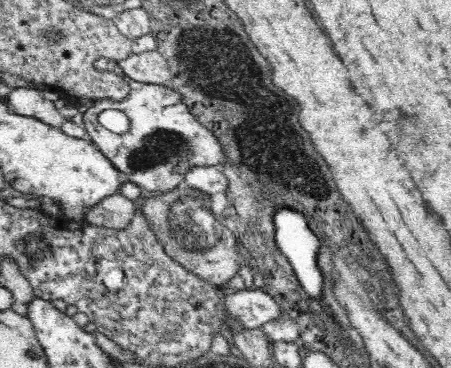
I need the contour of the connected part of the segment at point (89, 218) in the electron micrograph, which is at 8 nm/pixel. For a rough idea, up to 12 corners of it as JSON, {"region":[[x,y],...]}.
{"region":[[121,193],[89,208],[85,221],[127,228],[139,204]]}

